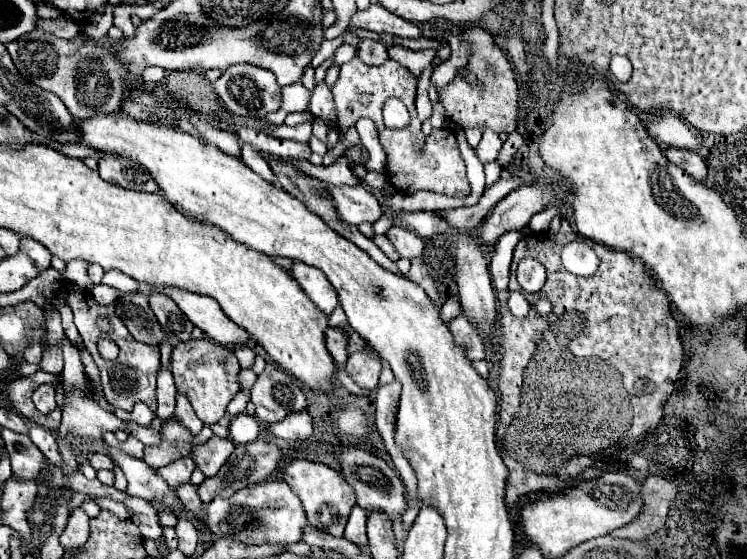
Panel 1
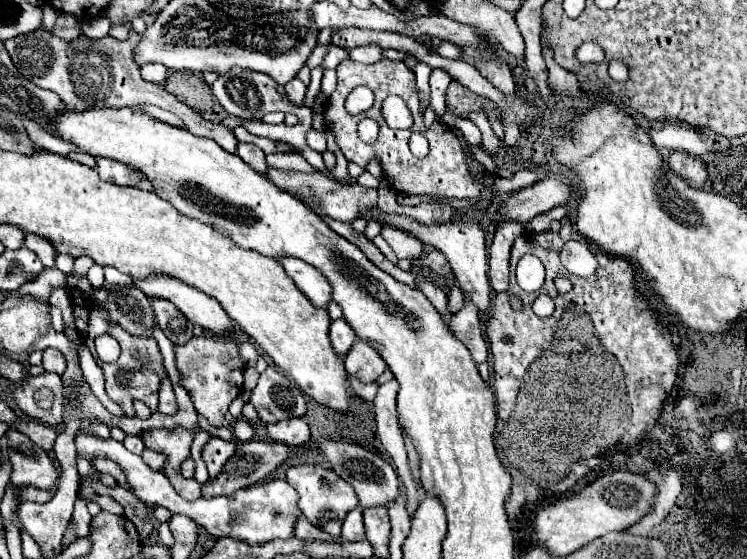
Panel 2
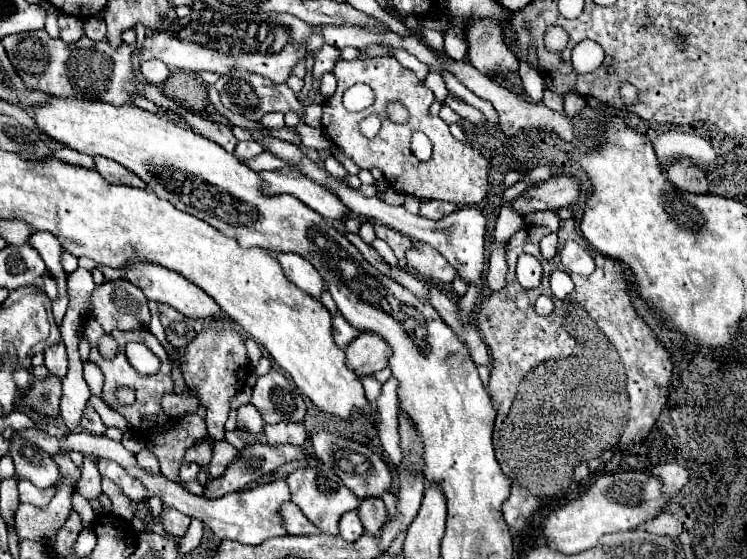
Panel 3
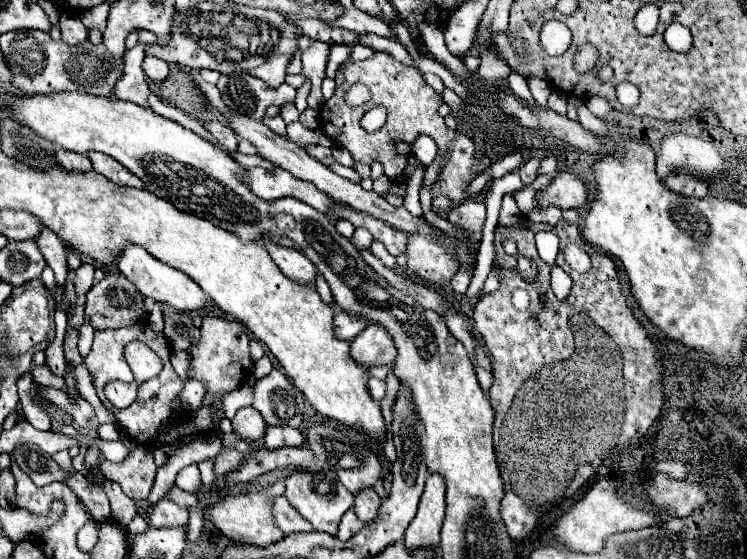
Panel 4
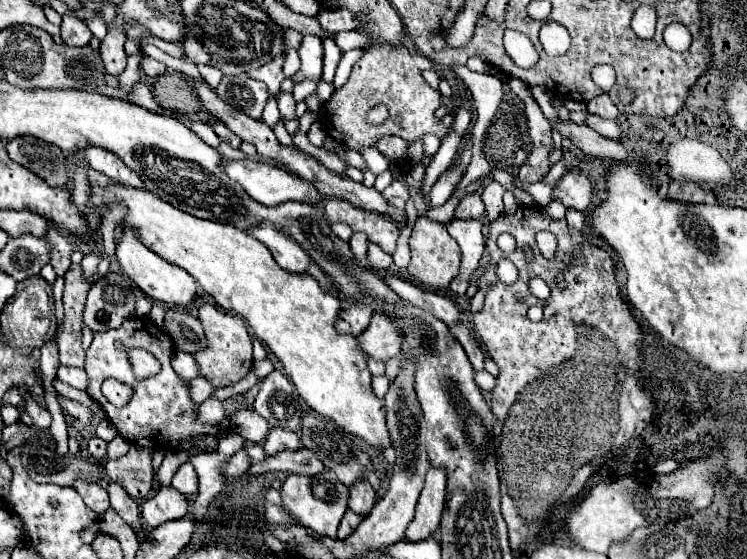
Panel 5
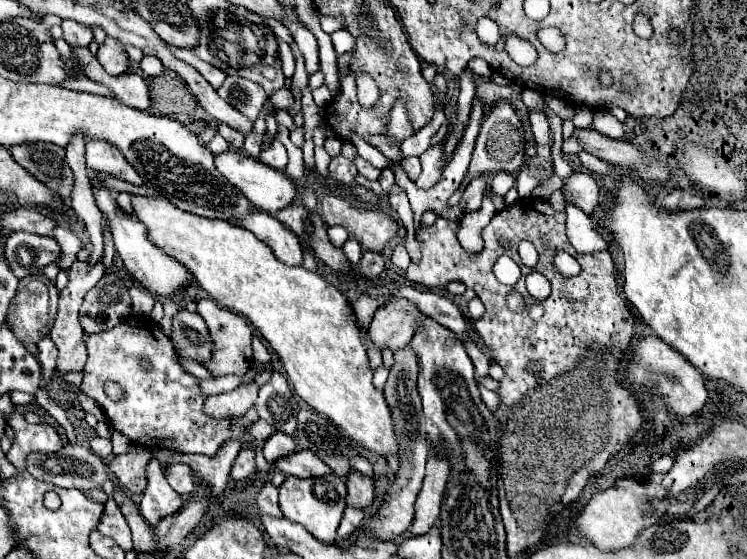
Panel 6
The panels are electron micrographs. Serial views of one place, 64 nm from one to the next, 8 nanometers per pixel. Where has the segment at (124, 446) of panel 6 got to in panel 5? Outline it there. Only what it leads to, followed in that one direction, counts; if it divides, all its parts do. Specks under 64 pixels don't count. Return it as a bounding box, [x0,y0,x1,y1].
[108,436,130,460]

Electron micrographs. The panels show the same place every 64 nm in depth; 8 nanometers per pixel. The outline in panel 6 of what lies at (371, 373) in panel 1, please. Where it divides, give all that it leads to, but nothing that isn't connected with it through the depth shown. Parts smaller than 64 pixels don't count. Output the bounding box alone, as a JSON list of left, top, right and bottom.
[368,298,422,352]

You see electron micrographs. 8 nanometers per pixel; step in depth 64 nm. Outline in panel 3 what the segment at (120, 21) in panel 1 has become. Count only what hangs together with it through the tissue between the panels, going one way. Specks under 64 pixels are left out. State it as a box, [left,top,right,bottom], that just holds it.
[2,30,238,152]

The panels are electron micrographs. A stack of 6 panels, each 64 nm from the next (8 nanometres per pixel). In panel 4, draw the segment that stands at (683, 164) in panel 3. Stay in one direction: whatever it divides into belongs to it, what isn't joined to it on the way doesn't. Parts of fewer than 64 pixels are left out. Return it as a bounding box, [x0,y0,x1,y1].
[664,172,708,198]

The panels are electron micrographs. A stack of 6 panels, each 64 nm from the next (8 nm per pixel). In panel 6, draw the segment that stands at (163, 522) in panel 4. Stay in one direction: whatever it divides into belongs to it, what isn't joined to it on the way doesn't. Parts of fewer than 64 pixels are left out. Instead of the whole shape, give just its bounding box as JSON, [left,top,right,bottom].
[140,458,184,526]

